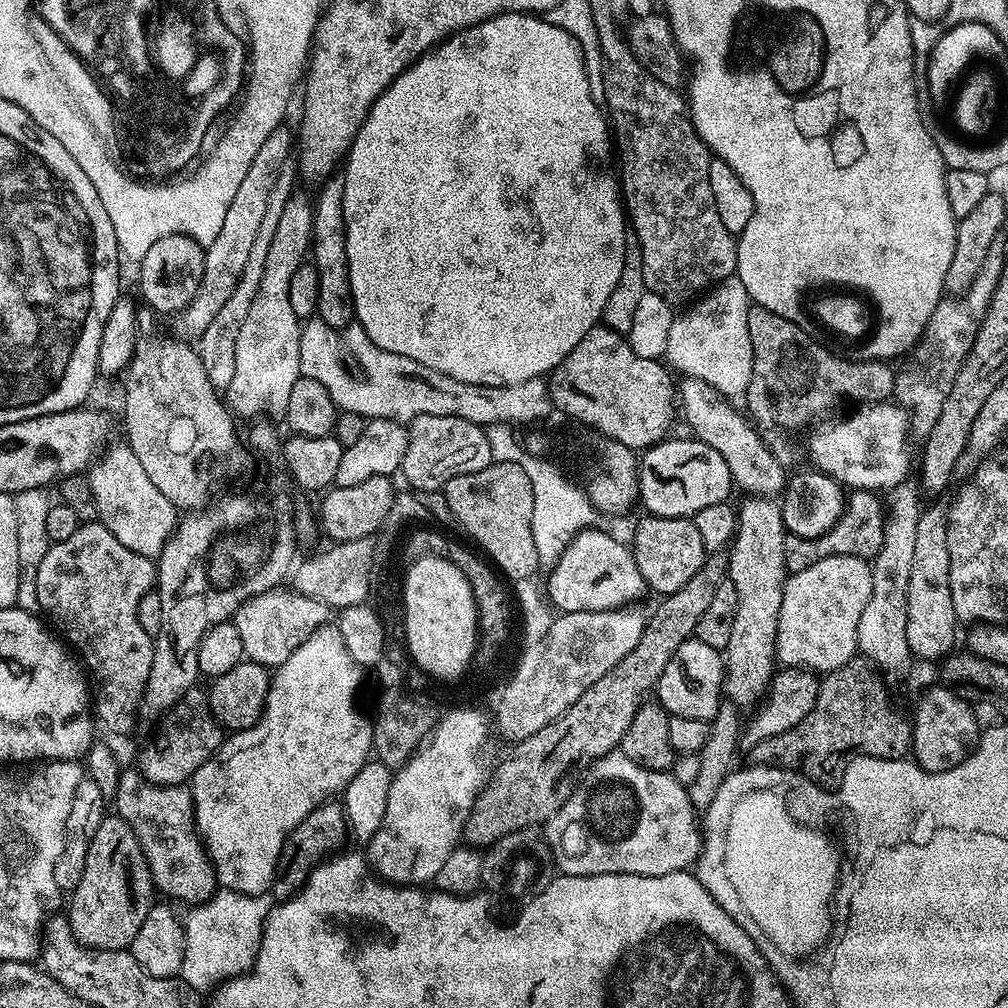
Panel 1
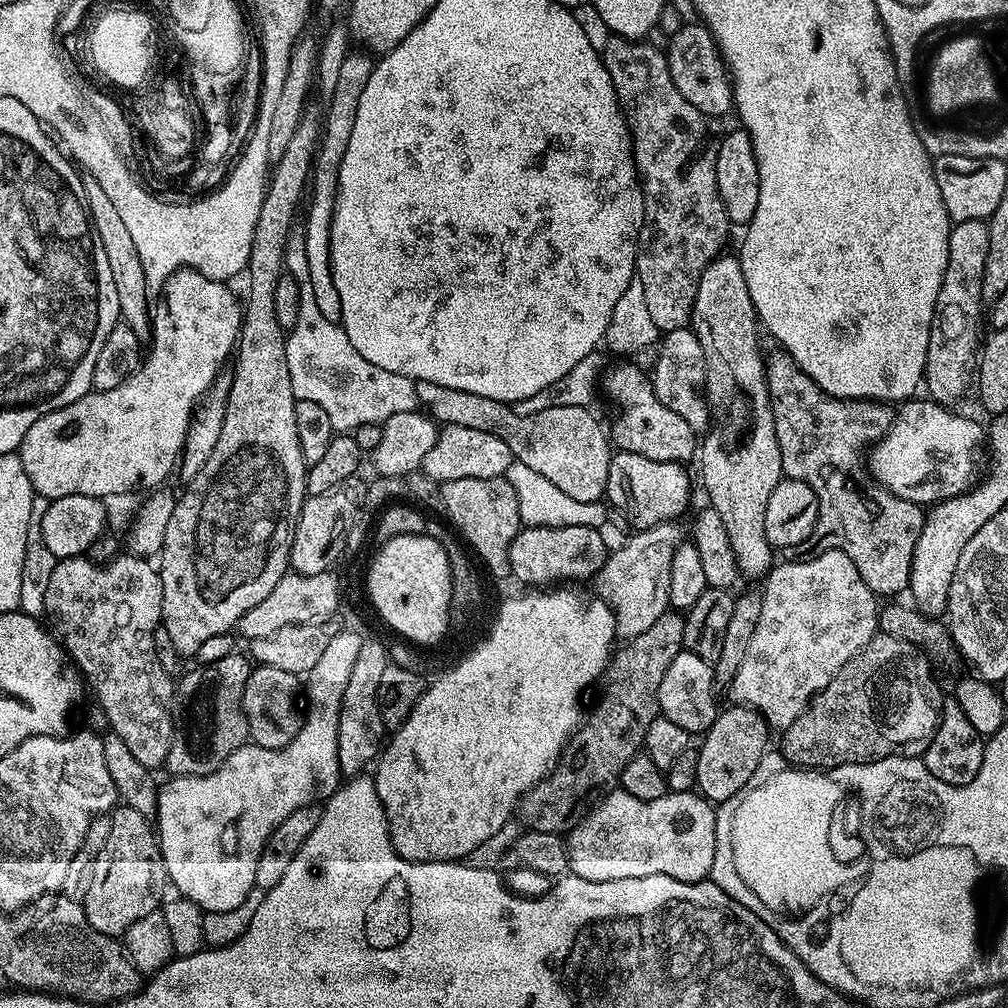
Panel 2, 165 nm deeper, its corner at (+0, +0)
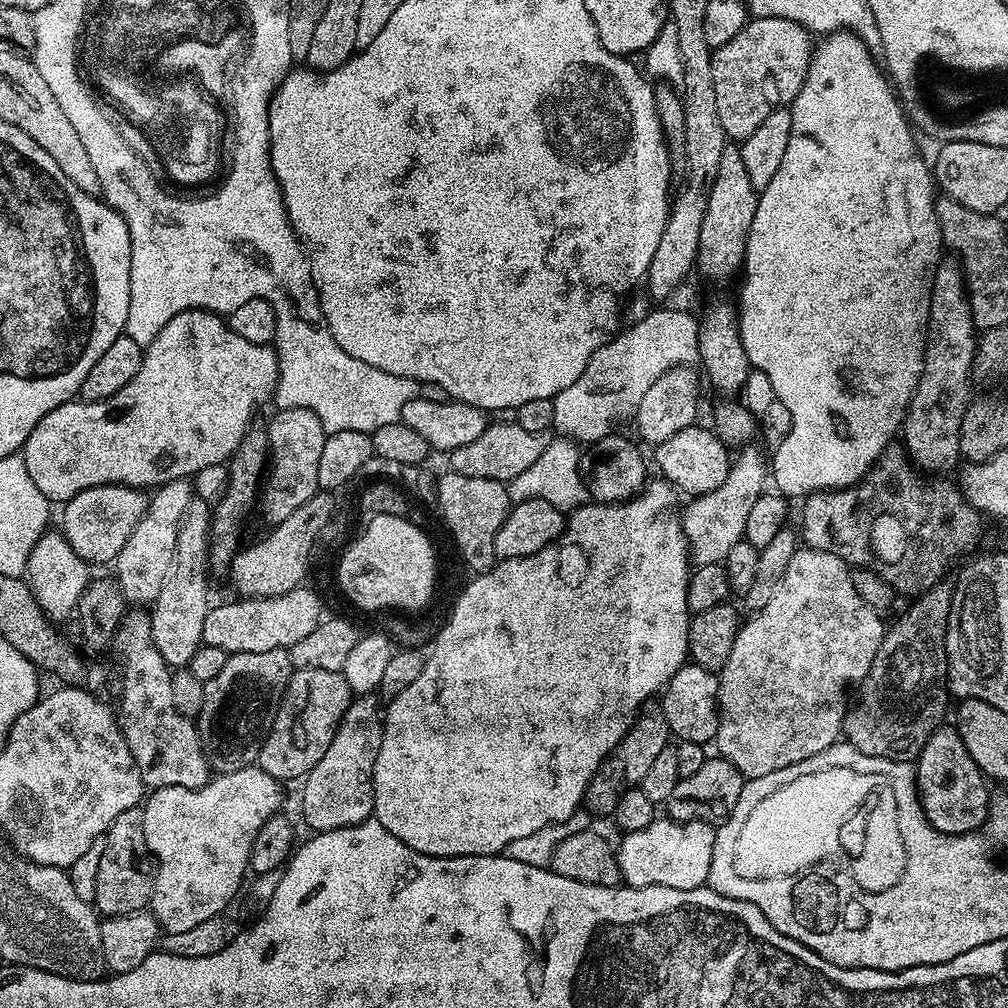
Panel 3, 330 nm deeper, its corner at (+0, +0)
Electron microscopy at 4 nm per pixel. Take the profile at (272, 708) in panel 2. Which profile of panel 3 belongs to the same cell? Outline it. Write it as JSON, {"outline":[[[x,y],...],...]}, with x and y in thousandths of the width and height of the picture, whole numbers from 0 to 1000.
{"outline":[[[295,663],[281,680],[282,691],[278,699],[273,699],[272,709],[268,714],[268,721],[265,723],[262,736],[258,740],[256,760],[264,768],[268,768],[274,774],[285,776],[285,774],[297,775],[305,770],[306,766],[313,759],[315,752],[323,748],[323,740],[331,732],[339,712],[343,708],[347,697],[345,678],[342,677],[337,667],[327,665],[308,665],[307,663]]]}

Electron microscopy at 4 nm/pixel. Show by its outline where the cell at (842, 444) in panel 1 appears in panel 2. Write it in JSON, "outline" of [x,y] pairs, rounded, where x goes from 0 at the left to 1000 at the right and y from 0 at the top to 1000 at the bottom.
{"outline":[[[906,395],[892,402],[883,427],[864,441],[859,460],[870,478],[876,484],[882,484],[891,494],[899,494],[914,502],[924,502],[933,496],[953,492],[965,483],[964,471],[968,468],[968,451],[972,448],[972,439],[977,439],[978,425],[960,413],[951,413],[948,407],[931,401],[924,395],[913,396]]]}

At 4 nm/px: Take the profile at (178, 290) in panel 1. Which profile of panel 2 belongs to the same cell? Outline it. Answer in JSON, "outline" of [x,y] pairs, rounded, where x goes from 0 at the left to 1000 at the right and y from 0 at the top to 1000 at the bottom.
{"outline":[[[179,266],[171,271],[171,275],[163,279],[163,285],[158,291],[159,299],[154,299],[153,309],[151,310],[151,327],[149,330],[149,338],[151,337],[151,350],[142,354],[139,365],[133,371],[129,371],[129,375],[125,375],[125,379],[121,379],[121,383],[113,383],[113,387],[89,388],[81,395],[77,395],[73,399],[69,399],[69,403],[62,403],[58,407],[54,407],[50,411],[40,413],[38,419],[34,419],[34,423],[30,423],[30,427],[26,427],[26,431],[22,435],[18,451],[20,453],[20,461],[24,464],[24,469],[30,474],[33,489],[41,492],[47,492],[50,496],[57,496],[63,492],[69,490],[85,490],[86,492],[97,492],[100,494],[108,494],[107,492],[119,492],[122,488],[131,488],[134,484],[143,484],[142,486],[154,486],[164,479],[163,475],[167,471],[172,470],[180,454],[180,448],[183,439],[186,437],[187,425],[190,421],[191,410],[195,407],[195,402],[208,387],[215,373],[219,371],[223,364],[222,356],[231,352],[232,346],[235,344],[238,336],[238,318],[240,316],[239,299],[234,299],[232,291],[226,287],[227,283],[221,278],[209,278],[195,270],[192,266]]]}

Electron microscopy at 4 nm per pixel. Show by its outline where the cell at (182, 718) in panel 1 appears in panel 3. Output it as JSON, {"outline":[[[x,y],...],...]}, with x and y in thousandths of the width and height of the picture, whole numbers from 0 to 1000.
{"outline":[[[284,643],[260,645],[260,649],[232,647],[227,650],[224,661],[220,661],[220,665],[213,673],[201,676],[198,704],[192,717],[195,726],[198,727],[198,739],[203,752],[206,753],[206,761],[211,767],[221,768],[232,764],[240,764],[255,757],[258,740],[261,738],[264,729],[264,715],[268,710],[266,689],[274,682],[275,686],[279,682],[280,676],[284,677],[290,672],[291,666],[290,654],[286,651],[286,644]]]}

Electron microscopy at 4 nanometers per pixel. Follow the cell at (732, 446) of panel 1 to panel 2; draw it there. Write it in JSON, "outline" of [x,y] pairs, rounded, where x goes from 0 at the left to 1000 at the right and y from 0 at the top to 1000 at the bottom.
{"outline":[[[686,324],[660,329],[654,338],[654,345],[651,362],[645,365],[647,386],[649,391],[653,391],[653,399],[657,399],[657,403],[665,403],[665,407],[674,411],[690,430],[701,430],[704,424],[704,410],[698,385],[700,359],[689,329]]]}

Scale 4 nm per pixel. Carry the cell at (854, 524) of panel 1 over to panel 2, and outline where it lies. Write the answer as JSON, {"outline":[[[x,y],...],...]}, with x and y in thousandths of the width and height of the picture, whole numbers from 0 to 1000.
{"outline":[[[769,348],[761,350],[758,378],[762,381],[768,431],[772,431],[772,446],[776,446],[778,471],[783,476],[800,478],[812,494],[812,514],[808,526],[804,534],[784,545],[785,551],[791,556],[803,556],[812,550],[831,546],[839,550],[847,562],[851,562],[851,569],[855,569],[859,581],[863,581],[870,592],[892,592],[889,590],[901,582],[907,542],[911,542],[911,530],[915,530],[919,508],[914,501],[899,494],[891,494],[882,484],[876,484],[864,467],[855,462],[859,456],[859,445],[880,431],[890,406],[884,400],[872,397],[832,397],[821,393],[793,365],[784,350]]]}

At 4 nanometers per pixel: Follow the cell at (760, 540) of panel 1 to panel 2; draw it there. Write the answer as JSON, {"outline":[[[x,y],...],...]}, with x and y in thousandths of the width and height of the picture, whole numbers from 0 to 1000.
{"outline":[[[715,252],[704,260],[704,264],[700,266],[696,272],[696,276],[692,280],[692,292],[688,296],[688,308],[687,309],[687,316],[685,324],[689,329],[692,339],[698,348],[698,358],[700,359],[700,367],[698,368],[698,385],[700,388],[700,396],[702,399],[702,407],[704,410],[704,424],[697,434],[696,439],[692,444],[692,457],[694,456],[694,472],[698,475],[698,488],[702,491],[701,499],[708,506],[712,506],[712,510],[716,514],[716,518],[720,518],[720,527],[724,533],[724,540],[728,542],[728,554],[732,554],[732,565],[735,572],[753,576],[762,570],[768,563],[768,545],[766,539],[760,534],[760,502],[764,499],[764,490],[768,487],[768,482],[772,482],[774,476],[779,475],[778,463],[776,462],[776,446],[772,446],[772,431],[768,431],[768,413],[766,411],[766,400],[762,395],[762,381],[758,378],[759,354],[754,353],[754,333],[756,334],[756,325],[750,316],[750,305],[744,296],[744,284],[740,284],[740,272],[736,272],[736,264],[733,257],[729,253]]]}

